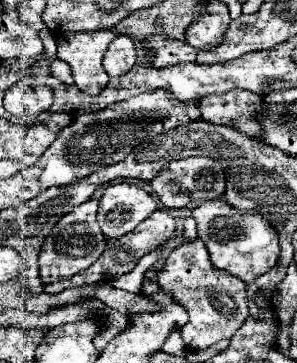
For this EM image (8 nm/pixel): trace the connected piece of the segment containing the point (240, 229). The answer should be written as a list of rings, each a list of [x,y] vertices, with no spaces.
[[[204,201],[192,209],[192,217],[198,225],[198,239],[204,241],[214,267],[224,269],[246,283],[274,267],[280,253],[278,231],[260,213],[240,211],[226,201]]]

